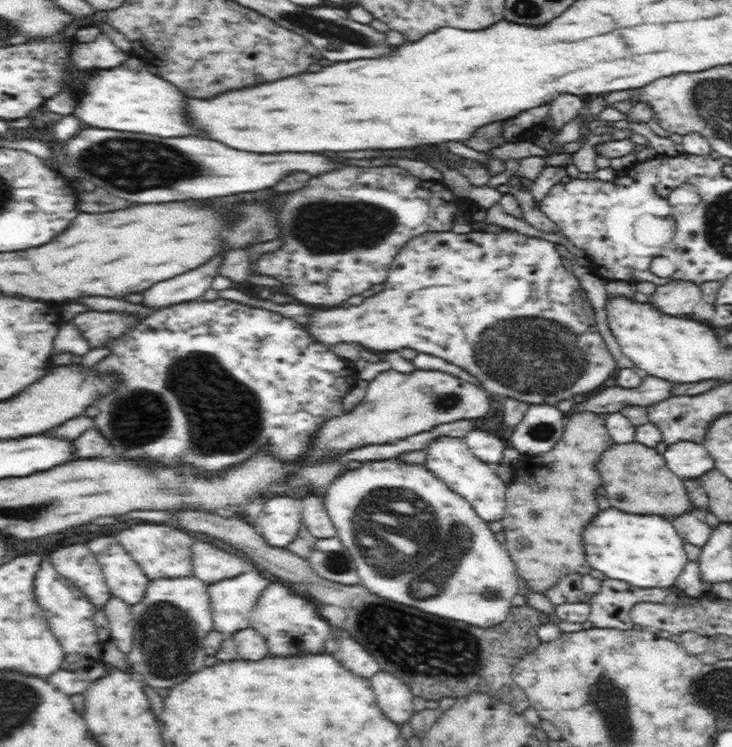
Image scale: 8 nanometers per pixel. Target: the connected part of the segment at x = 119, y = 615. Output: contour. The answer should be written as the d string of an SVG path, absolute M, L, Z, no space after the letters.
M111 595L103 608L109 622L111 639L118 650L129 653L134 644L134 623L130 606Z

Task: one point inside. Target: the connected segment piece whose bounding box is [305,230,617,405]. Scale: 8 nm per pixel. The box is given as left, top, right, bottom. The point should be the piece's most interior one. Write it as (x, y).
(502, 307)

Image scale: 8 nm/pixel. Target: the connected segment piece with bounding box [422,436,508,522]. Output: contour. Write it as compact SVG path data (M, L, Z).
M440 436L433 439L422 451L426 451L426 466L434 475L442 479L450 490L465 498L486 522L500 521L506 512L507 483L496 475L494 467L474 456L466 442L460 437Z

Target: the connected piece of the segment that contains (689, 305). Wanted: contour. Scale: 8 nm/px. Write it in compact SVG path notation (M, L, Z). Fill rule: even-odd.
M672 281L657 286L649 302L664 316L680 317L693 314L696 304L704 298L697 282Z

